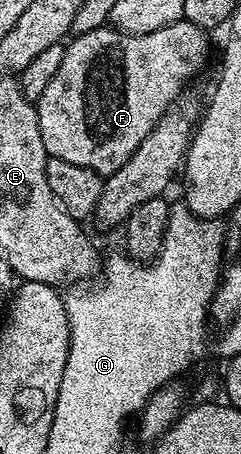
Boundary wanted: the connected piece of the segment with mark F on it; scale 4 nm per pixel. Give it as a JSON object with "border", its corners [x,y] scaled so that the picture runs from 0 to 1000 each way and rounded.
{"border":[[[751,40],[705,57],[672,57],[672,66],[622,66],[622,75],[539,75],[436,57],[311,81],[303,97],[286,95],[266,108],[241,163],[207,172],[207,189],[191,189],[166,218],[145,222],[174,322],[191,322],[203,346],[307,357],[307,366],[357,366],[436,392],[523,366],[539,339],[589,322],[697,236],[776,196],[763,192],[780,176],[842,154],[863,132],[863,79],[851,64]]]}

